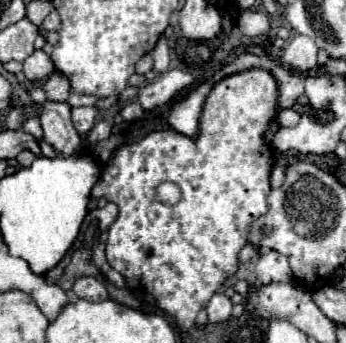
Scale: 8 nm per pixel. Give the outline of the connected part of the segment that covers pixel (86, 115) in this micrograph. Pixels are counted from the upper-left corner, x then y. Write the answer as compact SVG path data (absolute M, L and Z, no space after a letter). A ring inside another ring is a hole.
M84 106L84 108L72 108L72 122L78 130L78 134L86 134L94 128L98 110L94 106Z

